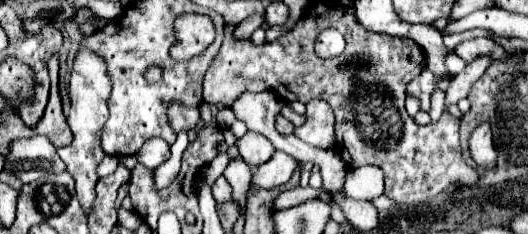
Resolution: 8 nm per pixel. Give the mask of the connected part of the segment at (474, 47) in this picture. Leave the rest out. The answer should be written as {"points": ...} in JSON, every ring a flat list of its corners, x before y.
{"points":[[475,38,475,40,461,42,455,48,455,54,459,54,465,62,471,62,473,58,483,56,483,54,489,54,493,60,507,58,507,52,501,46,497,46,493,40,489,40,489,38]]}

